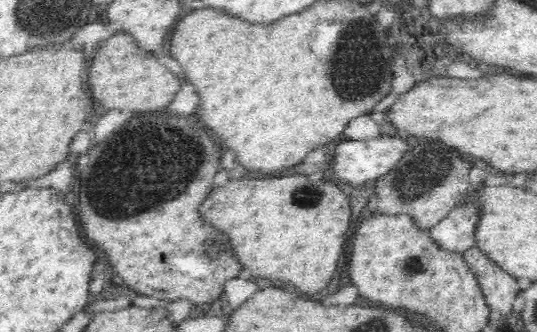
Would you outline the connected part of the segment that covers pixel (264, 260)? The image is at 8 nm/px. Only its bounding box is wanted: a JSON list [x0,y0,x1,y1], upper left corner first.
[199,169,354,292]

